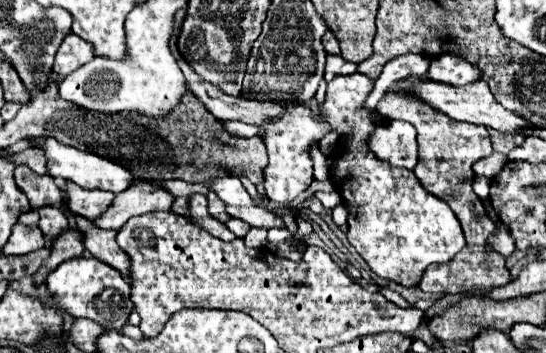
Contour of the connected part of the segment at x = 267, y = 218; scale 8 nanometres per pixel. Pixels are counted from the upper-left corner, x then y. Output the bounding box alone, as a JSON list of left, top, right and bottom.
[228,206,286,228]

